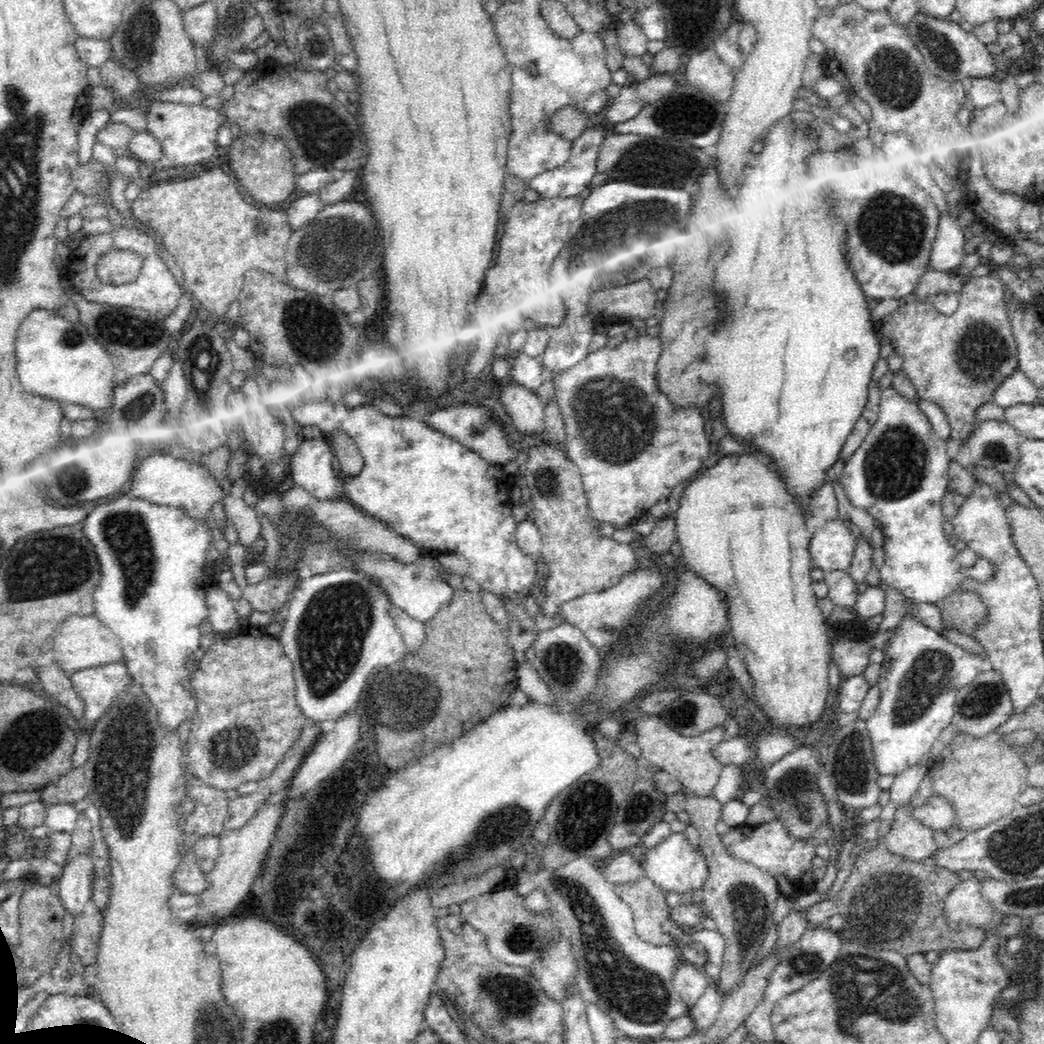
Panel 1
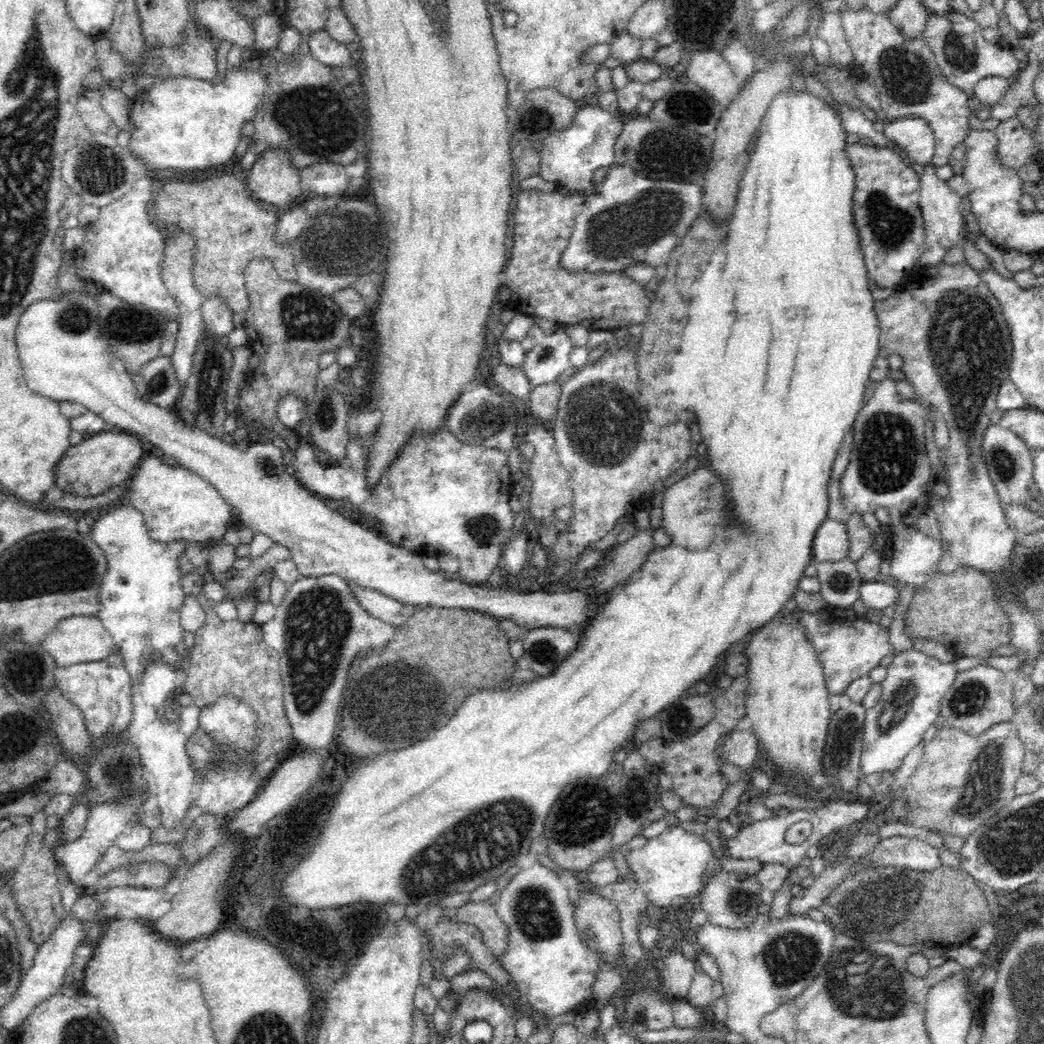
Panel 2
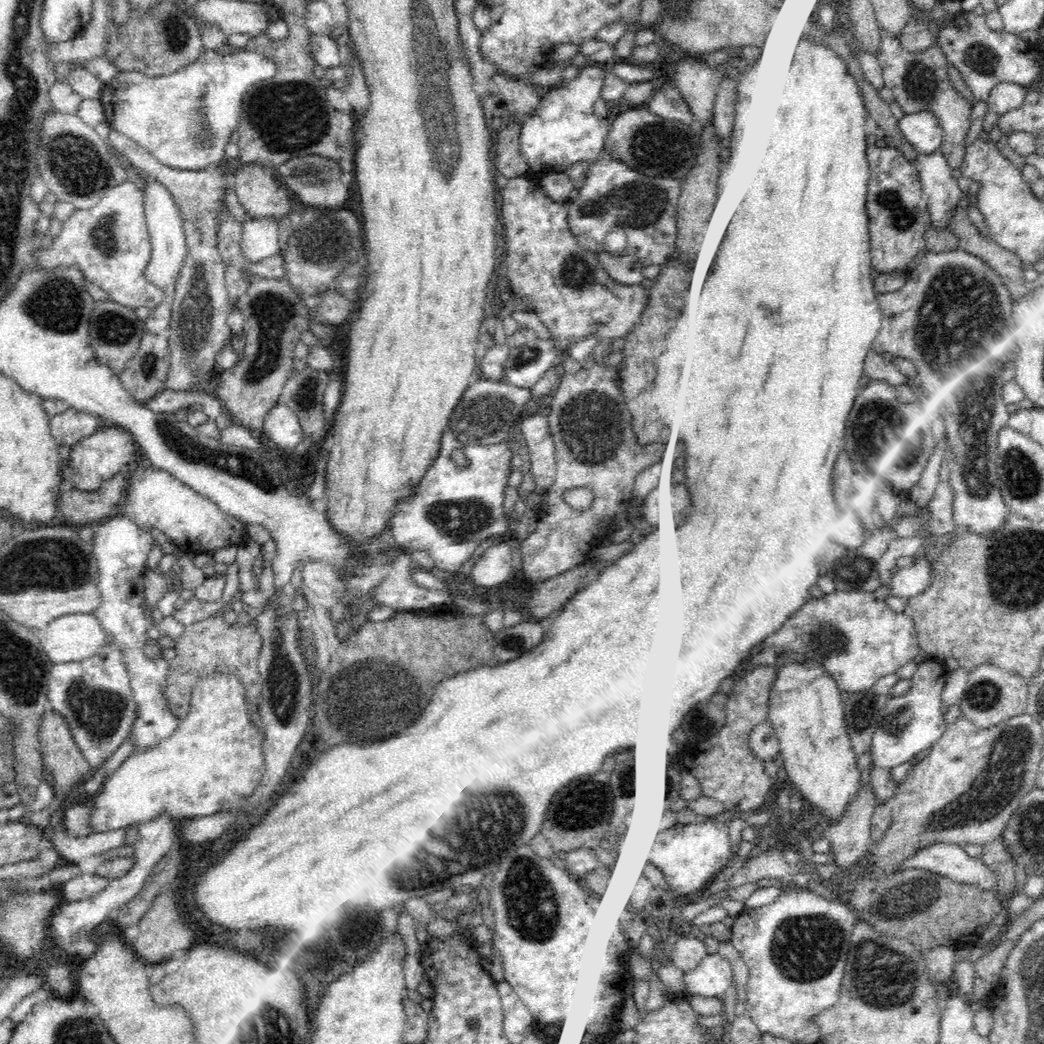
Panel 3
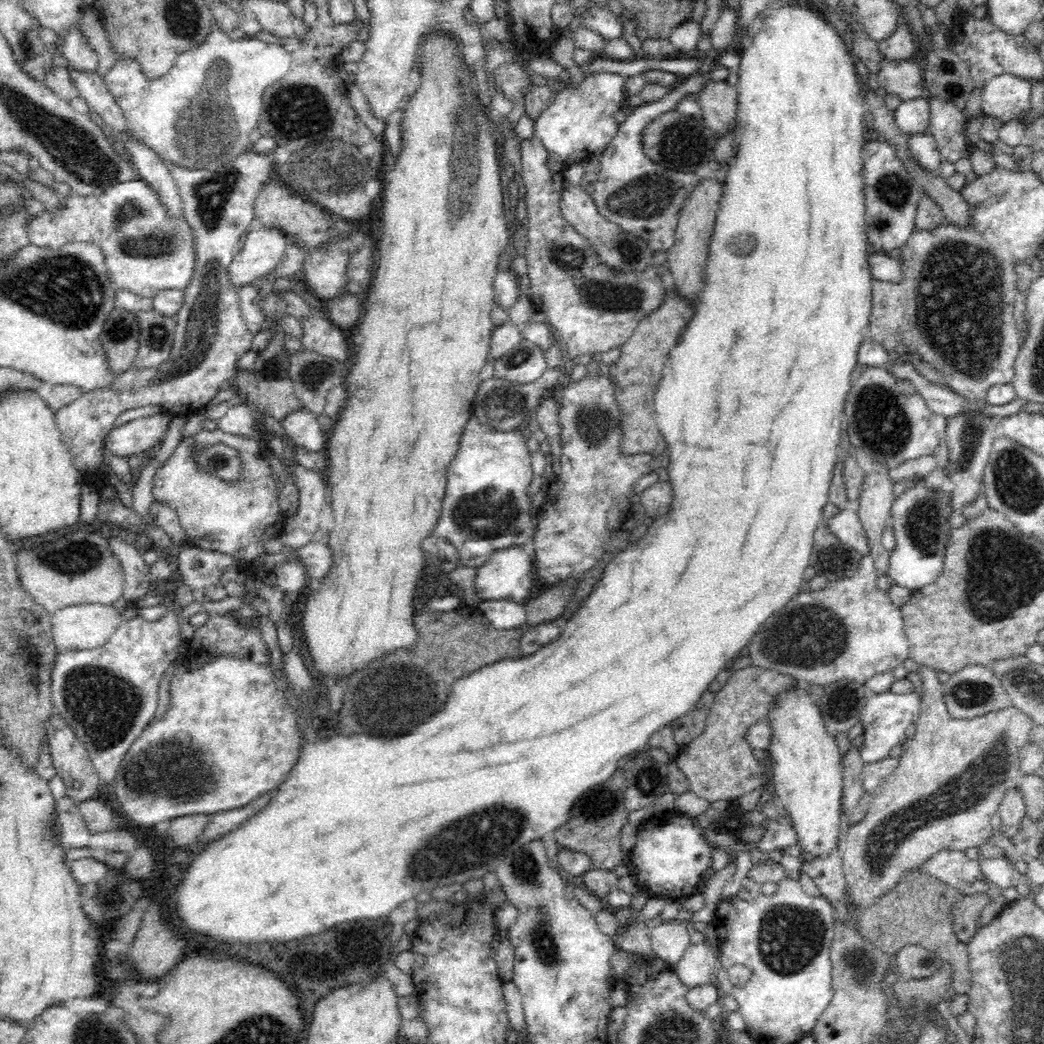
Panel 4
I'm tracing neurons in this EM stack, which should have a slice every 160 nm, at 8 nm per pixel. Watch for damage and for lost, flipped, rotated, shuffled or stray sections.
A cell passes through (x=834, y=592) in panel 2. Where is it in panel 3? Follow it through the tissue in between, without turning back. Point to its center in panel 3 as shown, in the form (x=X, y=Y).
(x=850, y=570)

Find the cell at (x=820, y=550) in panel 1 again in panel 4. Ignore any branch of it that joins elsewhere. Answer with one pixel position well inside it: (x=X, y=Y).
(x=847, y=526)

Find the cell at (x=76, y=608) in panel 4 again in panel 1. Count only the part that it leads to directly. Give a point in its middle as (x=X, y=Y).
(x=82, y=642)

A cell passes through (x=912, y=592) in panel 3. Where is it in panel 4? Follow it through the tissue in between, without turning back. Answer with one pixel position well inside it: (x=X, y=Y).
(x=920, y=518)

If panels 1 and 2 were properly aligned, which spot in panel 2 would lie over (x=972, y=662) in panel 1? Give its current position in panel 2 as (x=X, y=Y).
(x=965, y=664)

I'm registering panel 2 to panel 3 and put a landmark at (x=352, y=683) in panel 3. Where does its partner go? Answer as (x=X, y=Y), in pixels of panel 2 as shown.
(x=375, y=683)

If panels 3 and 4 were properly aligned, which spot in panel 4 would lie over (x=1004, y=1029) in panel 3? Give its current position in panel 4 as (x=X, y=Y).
(x=984, y=1029)

